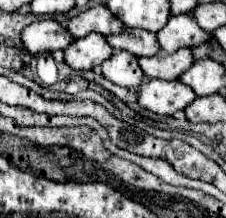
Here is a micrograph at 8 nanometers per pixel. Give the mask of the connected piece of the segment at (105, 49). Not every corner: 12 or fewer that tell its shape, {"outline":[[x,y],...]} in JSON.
{"outline":[[98,32],[78,38],[64,50],[74,70],[100,66],[112,48]]}

